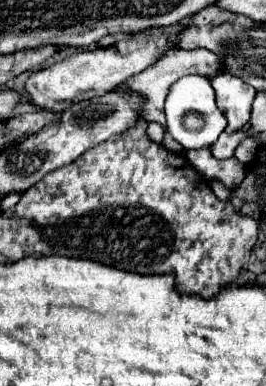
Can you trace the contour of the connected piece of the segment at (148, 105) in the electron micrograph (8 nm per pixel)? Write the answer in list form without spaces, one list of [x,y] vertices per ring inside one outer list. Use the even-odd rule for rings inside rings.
[[[194,49],[194,51],[166,51],[154,65],[146,67],[142,73],[128,77],[126,81],[122,81],[118,85],[118,89],[126,91],[126,93],[136,93],[140,95],[142,101],[142,109],[140,109],[140,117],[146,121],[156,121],[166,129],[166,117],[164,117],[164,99],[168,95],[168,89],[172,83],[176,83],[180,77],[186,75],[204,75],[204,77],[212,77],[218,73],[218,57],[214,57],[214,53],[210,53],[208,49]]]

